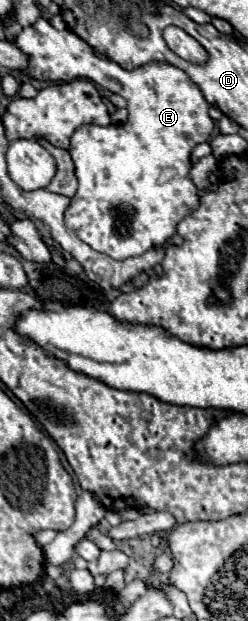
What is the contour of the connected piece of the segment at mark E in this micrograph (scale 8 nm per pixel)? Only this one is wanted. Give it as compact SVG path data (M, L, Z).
M38 18L32 26L22 28L22 32L16 36L16 46L24 52L24 56L28 56L28 66L18 70L22 76L40 82L70 82L86 76L110 92L120 92L128 102L126 122L109 126L86 124L80 126L72 136L70 156L76 166L78 190L64 216L68 228L72 228L78 238L96 252L108 254L116 260L140 256L158 244L166 244L176 234L178 222L196 212L200 204L198 190L190 178L190 152L196 144L208 142L214 130L214 120L208 116L210 104L204 100L202 92L182 70L170 64L152 62L132 72L124 70L116 62L94 54L94 50L72 30L60 32L44 18Z

